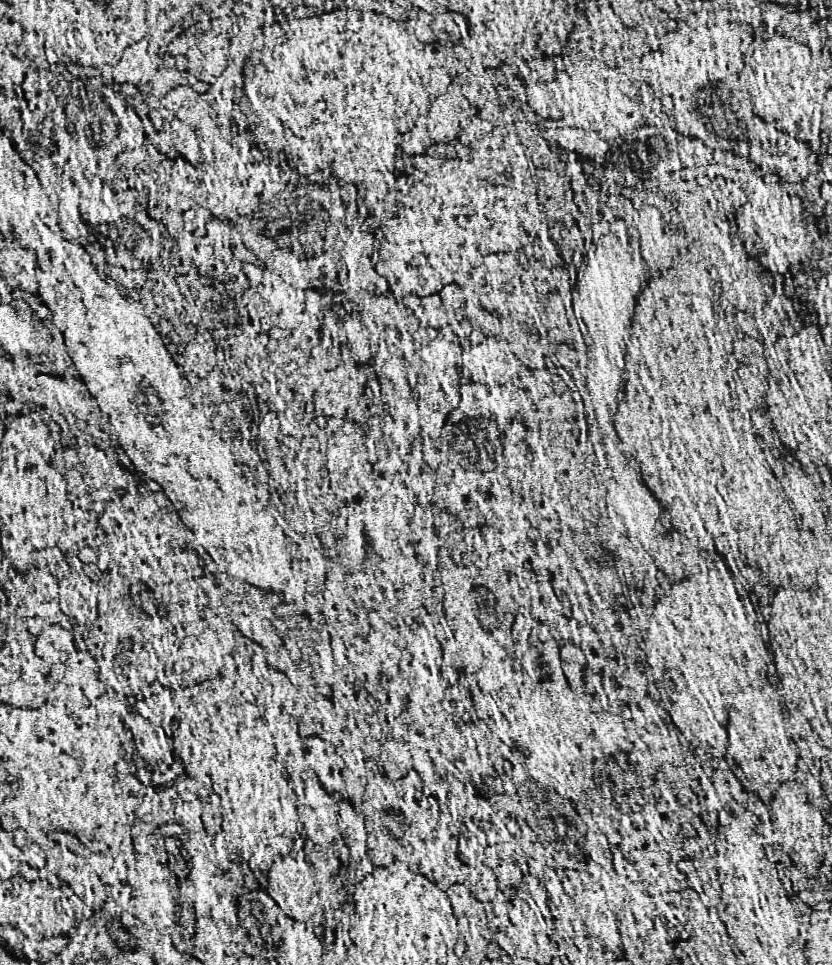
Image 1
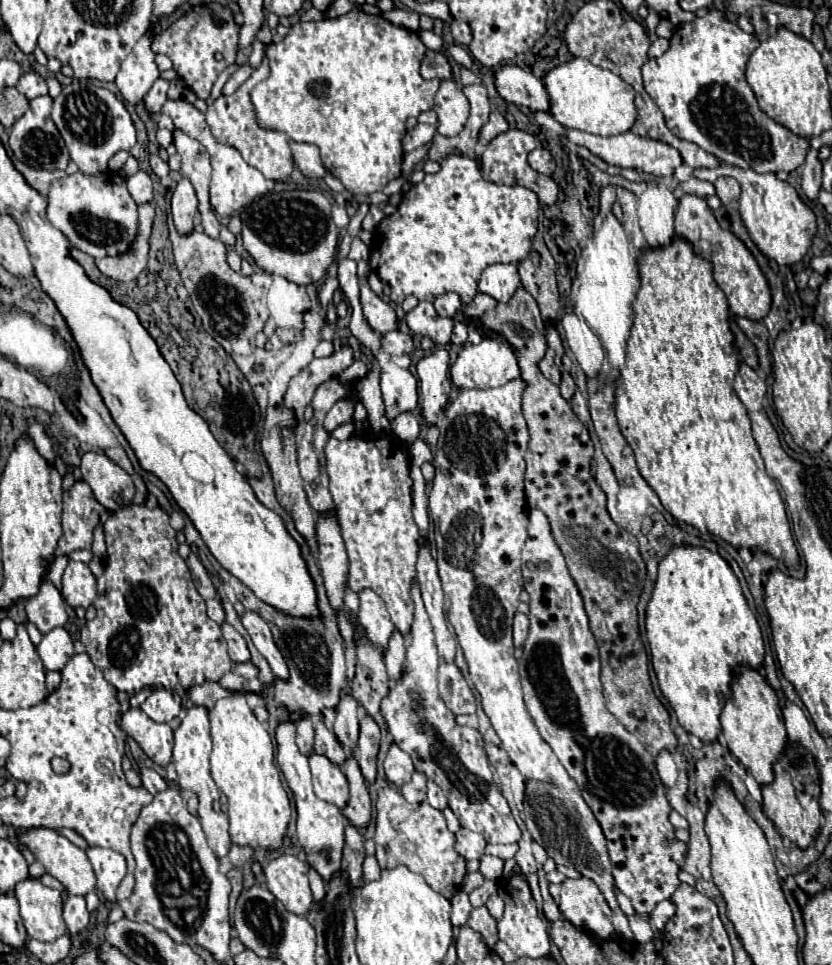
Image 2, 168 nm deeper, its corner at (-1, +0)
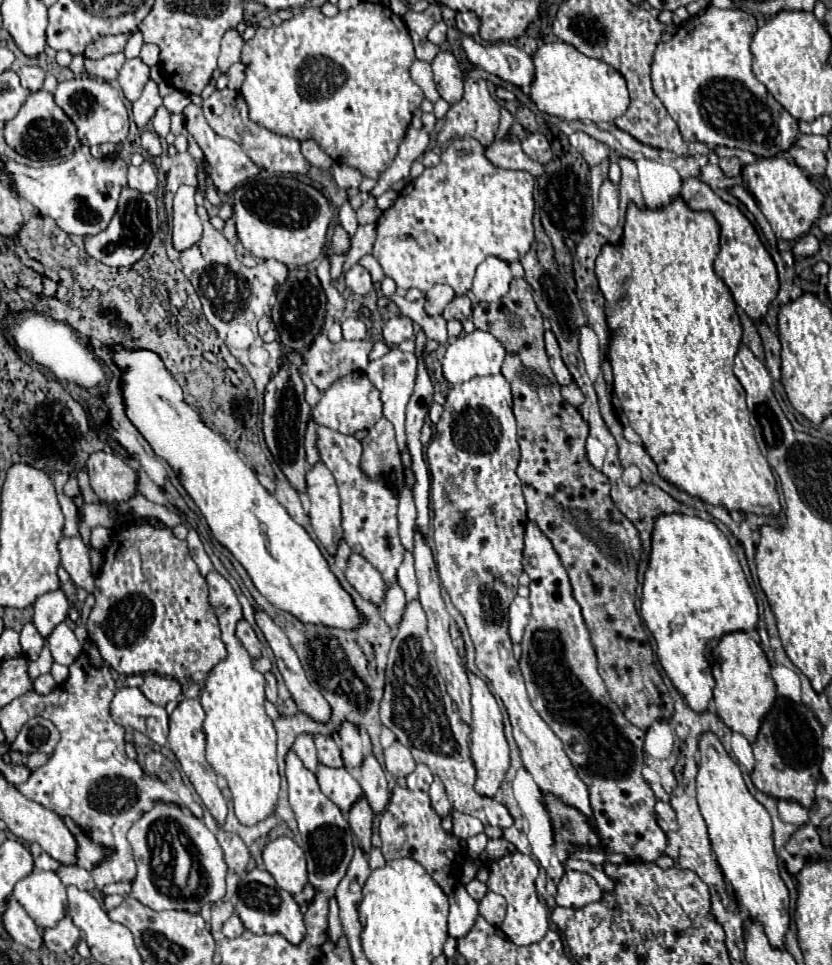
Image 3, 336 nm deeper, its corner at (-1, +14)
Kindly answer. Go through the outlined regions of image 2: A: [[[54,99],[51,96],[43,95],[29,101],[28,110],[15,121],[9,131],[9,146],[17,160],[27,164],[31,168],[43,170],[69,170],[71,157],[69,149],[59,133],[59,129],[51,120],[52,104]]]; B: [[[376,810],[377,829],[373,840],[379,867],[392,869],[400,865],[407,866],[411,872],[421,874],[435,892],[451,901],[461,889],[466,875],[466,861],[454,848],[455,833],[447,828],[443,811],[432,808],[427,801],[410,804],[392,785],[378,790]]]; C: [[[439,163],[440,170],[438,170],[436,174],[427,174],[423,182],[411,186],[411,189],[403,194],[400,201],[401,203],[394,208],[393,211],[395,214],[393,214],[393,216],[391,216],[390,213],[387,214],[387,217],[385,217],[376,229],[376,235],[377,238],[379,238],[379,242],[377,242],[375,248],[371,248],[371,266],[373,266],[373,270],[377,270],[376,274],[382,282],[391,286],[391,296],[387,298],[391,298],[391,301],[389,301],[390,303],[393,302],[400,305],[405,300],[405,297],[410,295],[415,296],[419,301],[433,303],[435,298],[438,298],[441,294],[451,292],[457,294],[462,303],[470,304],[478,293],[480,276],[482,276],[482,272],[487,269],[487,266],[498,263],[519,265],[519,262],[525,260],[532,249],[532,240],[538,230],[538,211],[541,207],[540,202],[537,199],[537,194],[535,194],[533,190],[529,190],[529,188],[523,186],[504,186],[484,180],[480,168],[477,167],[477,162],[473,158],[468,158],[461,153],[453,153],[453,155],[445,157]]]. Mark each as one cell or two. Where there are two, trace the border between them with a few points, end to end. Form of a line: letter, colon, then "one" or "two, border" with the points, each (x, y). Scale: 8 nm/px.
A: one
B: one
C: one

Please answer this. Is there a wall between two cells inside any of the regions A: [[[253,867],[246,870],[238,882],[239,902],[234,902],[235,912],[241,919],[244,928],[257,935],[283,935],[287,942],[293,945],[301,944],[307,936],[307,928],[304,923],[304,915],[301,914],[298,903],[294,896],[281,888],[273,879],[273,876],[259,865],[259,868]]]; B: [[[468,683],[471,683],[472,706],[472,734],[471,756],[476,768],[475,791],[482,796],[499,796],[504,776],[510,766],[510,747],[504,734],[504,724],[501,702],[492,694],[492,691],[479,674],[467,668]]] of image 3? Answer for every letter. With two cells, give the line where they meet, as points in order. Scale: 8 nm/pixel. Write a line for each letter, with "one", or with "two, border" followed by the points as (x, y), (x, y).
A: one
B: one

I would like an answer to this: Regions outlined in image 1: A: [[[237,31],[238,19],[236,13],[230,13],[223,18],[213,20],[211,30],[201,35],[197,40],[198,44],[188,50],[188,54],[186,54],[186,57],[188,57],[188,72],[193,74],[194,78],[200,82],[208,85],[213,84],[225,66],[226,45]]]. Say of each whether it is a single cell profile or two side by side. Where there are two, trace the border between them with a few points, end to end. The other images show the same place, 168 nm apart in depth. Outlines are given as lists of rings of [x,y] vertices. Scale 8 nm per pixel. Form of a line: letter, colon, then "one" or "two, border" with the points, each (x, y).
A: one

